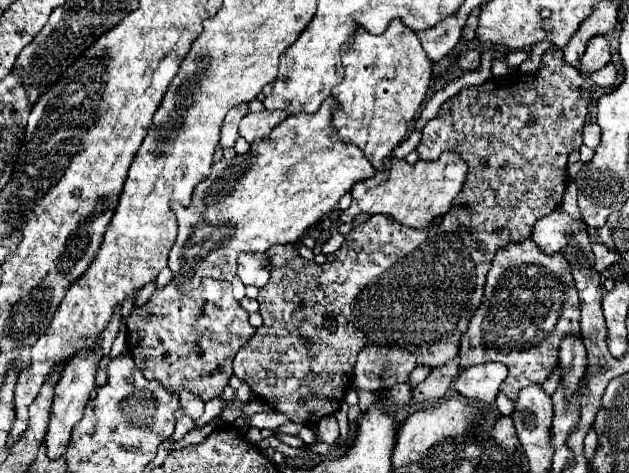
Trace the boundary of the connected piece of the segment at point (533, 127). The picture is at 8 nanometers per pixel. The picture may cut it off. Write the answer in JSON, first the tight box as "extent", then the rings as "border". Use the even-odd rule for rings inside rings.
{"extent":[233,48,591,426],"border":[[[551,48],[545,52],[547,62],[541,64],[541,68],[533,74],[509,74],[503,78],[489,78],[485,84],[481,86],[471,86],[461,90],[459,94],[455,94],[453,98],[449,98],[441,108],[437,118],[429,120],[423,128],[423,138],[417,146],[416,150],[420,160],[436,160],[444,151],[462,151],[461,157],[467,162],[468,172],[466,178],[465,190],[457,196],[457,202],[453,204],[453,208],[441,218],[441,222],[437,226],[429,226],[423,230],[417,228],[409,228],[403,224],[397,224],[393,218],[387,216],[371,216],[365,224],[355,226],[347,236],[343,246],[335,252],[335,262],[333,264],[317,264],[313,260],[305,260],[295,244],[283,244],[283,246],[271,246],[267,250],[271,262],[273,262],[273,272],[271,272],[271,280],[267,282],[265,288],[259,290],[257,302],[259,302],[259,314],[263,316],[263,326],[257,328],[255,336],[237,352],[235,360],[233,360],[233,370],[235,376],[239,380],[245,380],[253,392],[257,392],[261,398],[269,400],[275,410],[287,414],[293,422],[303,424],[303,426],[317,426],[319,418],[329,416],[333,412],[339,410],[341,400],[345,396],[345,392],[349,390],[347,386],[351,384],[353,378],[353,366],[357,360],[357,354],[363,350],[363,346],[367,344],[379,344],[379,346],[399,346],[405,348],[409,352],[413,352],[417,356],[419,364],[427,364],[427,366],[443,366],[445,362],[449,362],[457,352],[459,352],[459,342],[461,336],[467,330],[467,324],[471,320],[471,316],[475,314],[475,310],[481,304],[483,298],[483,284],[485,284],[485,276],[491,268],[491,260],[495,256],[495,252],[503,246],[509,244],[517,244],[521,240],[531,238],[531,230],[535,226],[535,222],[547,214],[551,214],[553,210],[557,210],[557,206],[563,200],[565,188],[567,188],[567,156],[569,152],[581,148],[583,138],[581,138],[581,130],[585,126],[587,120],[587,104],[589,104],[589,88],[591,84],[571,66],[567,66],[563,62],[563,52],[557,48]]]}

